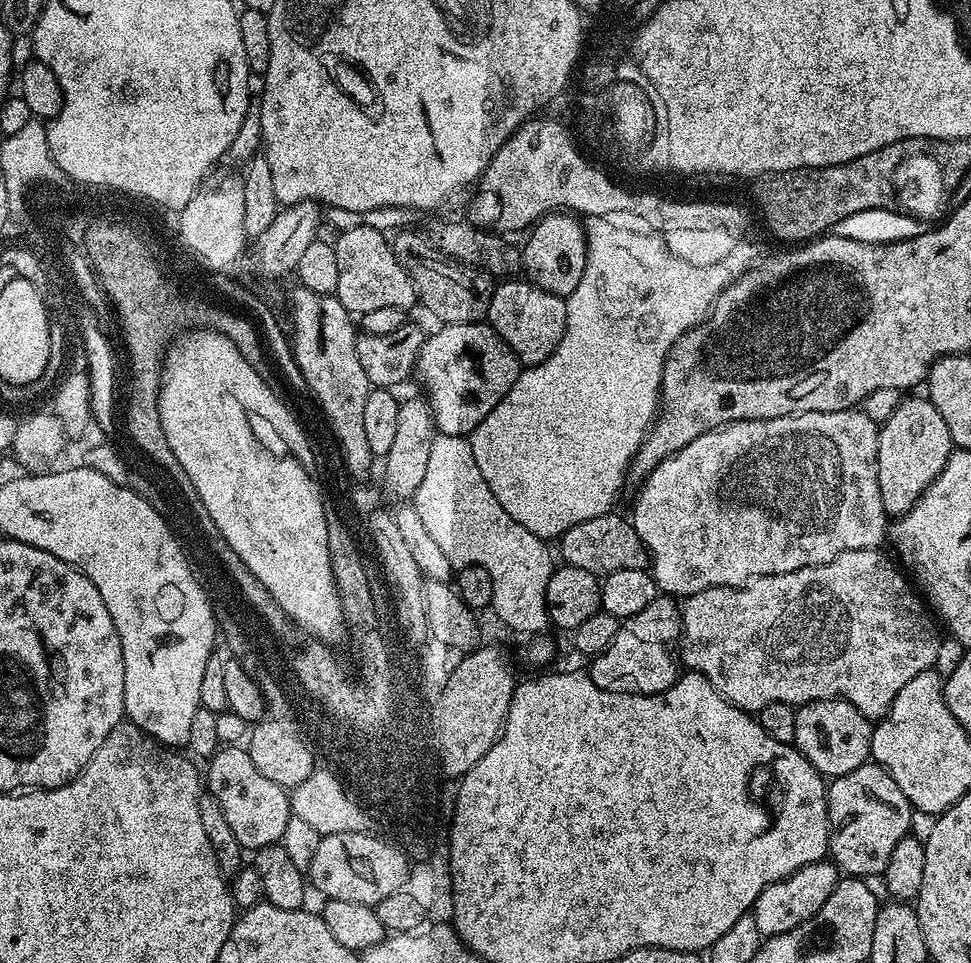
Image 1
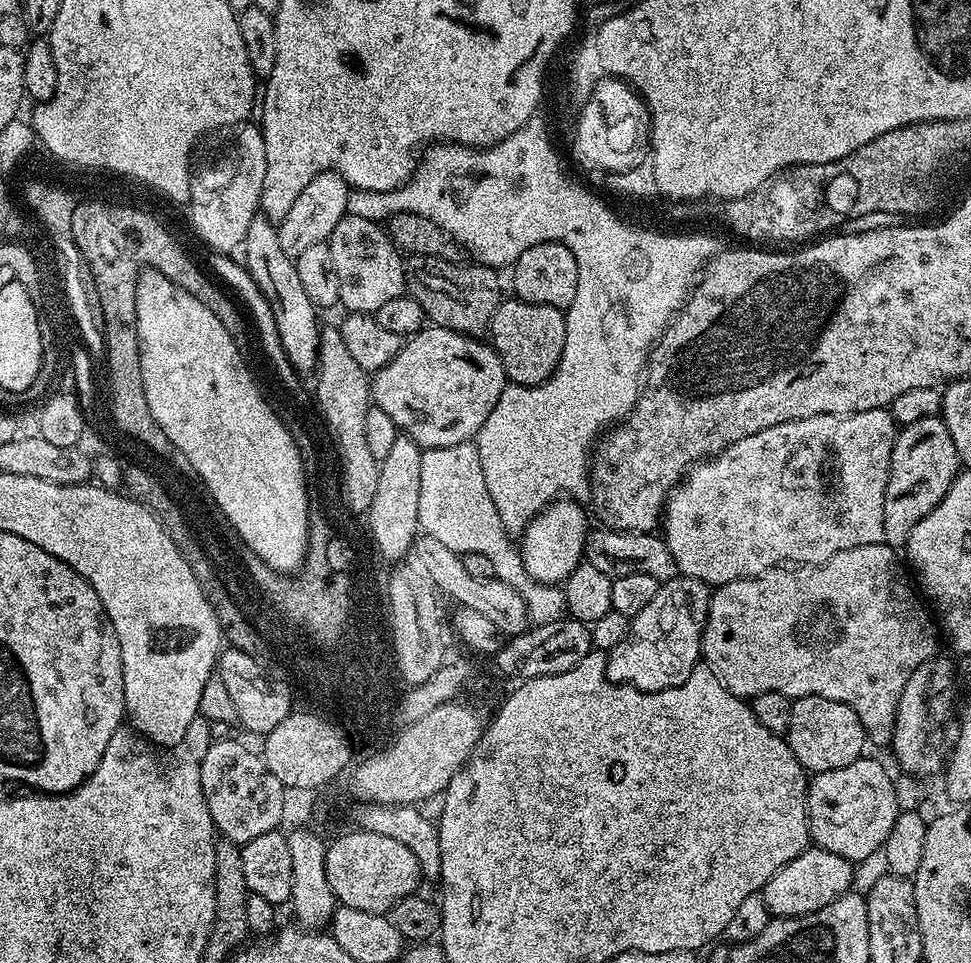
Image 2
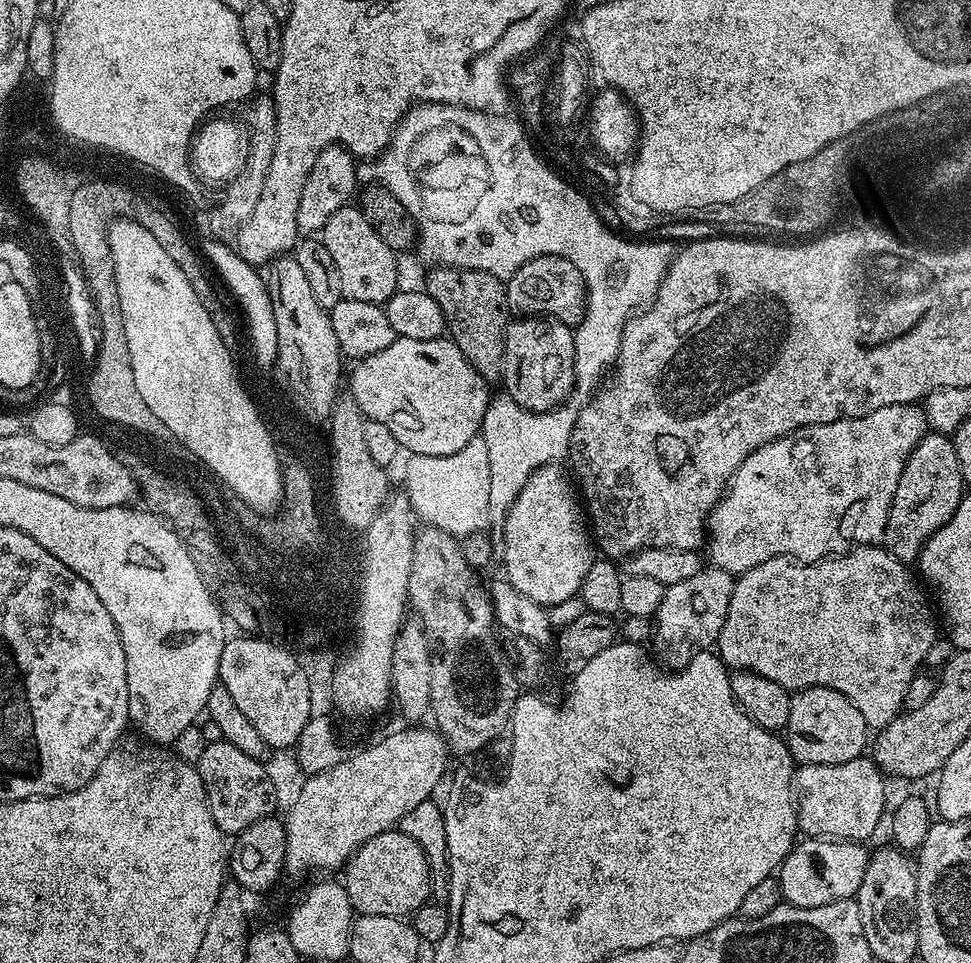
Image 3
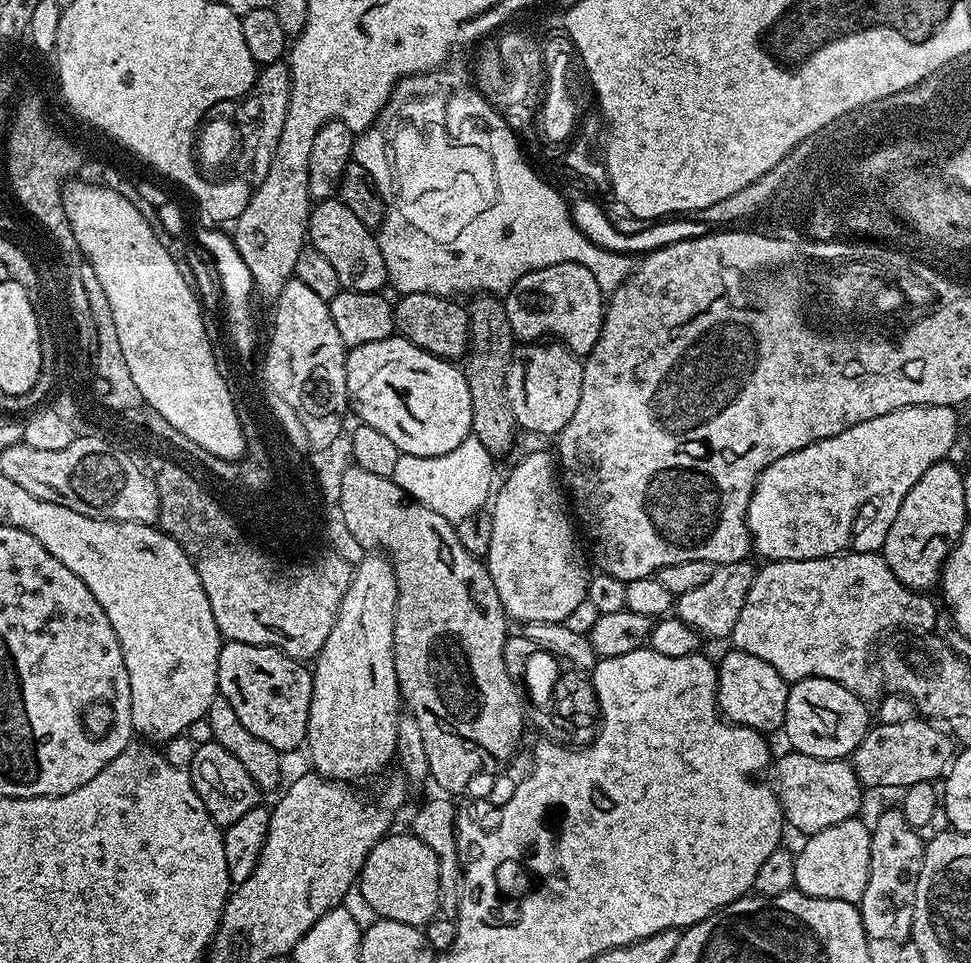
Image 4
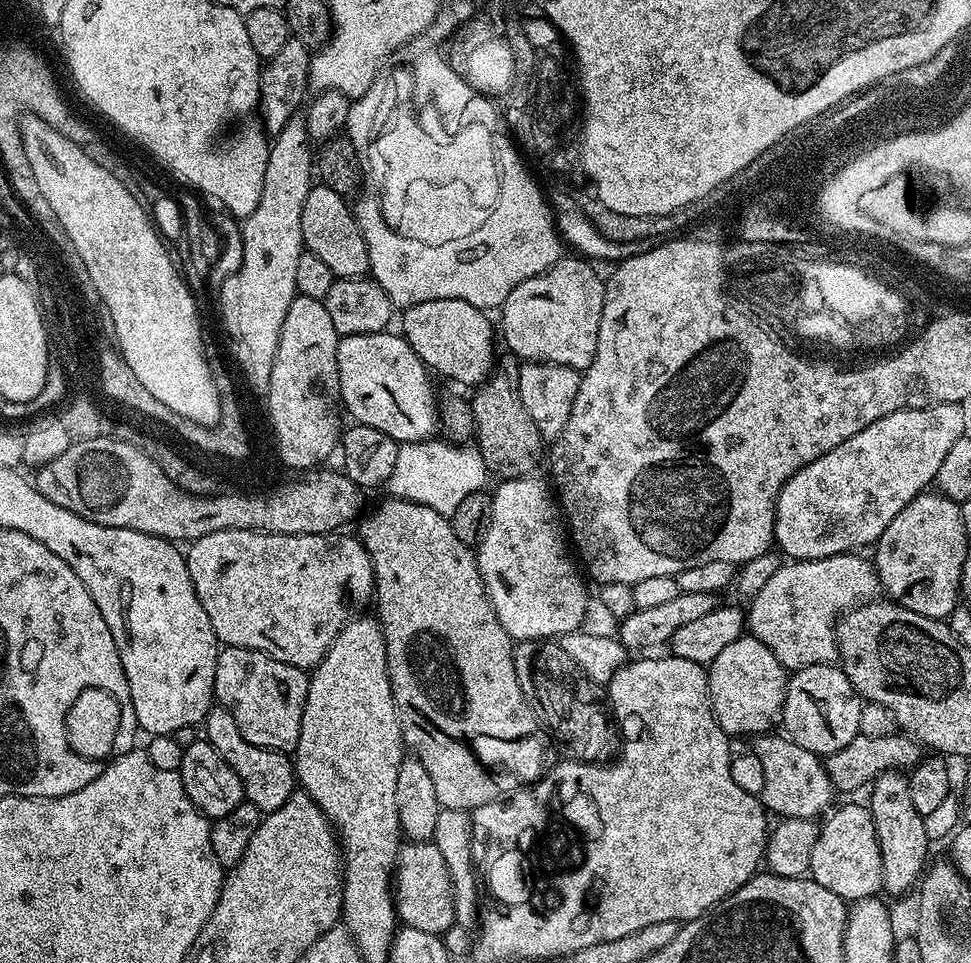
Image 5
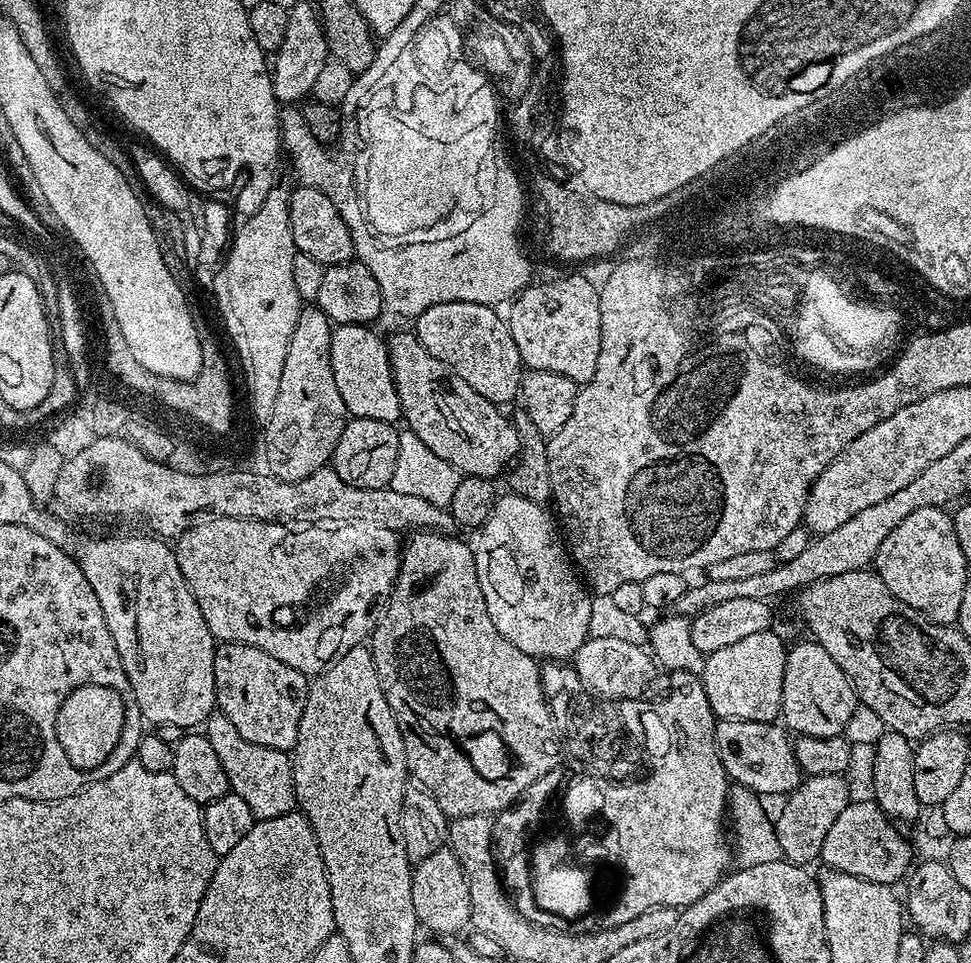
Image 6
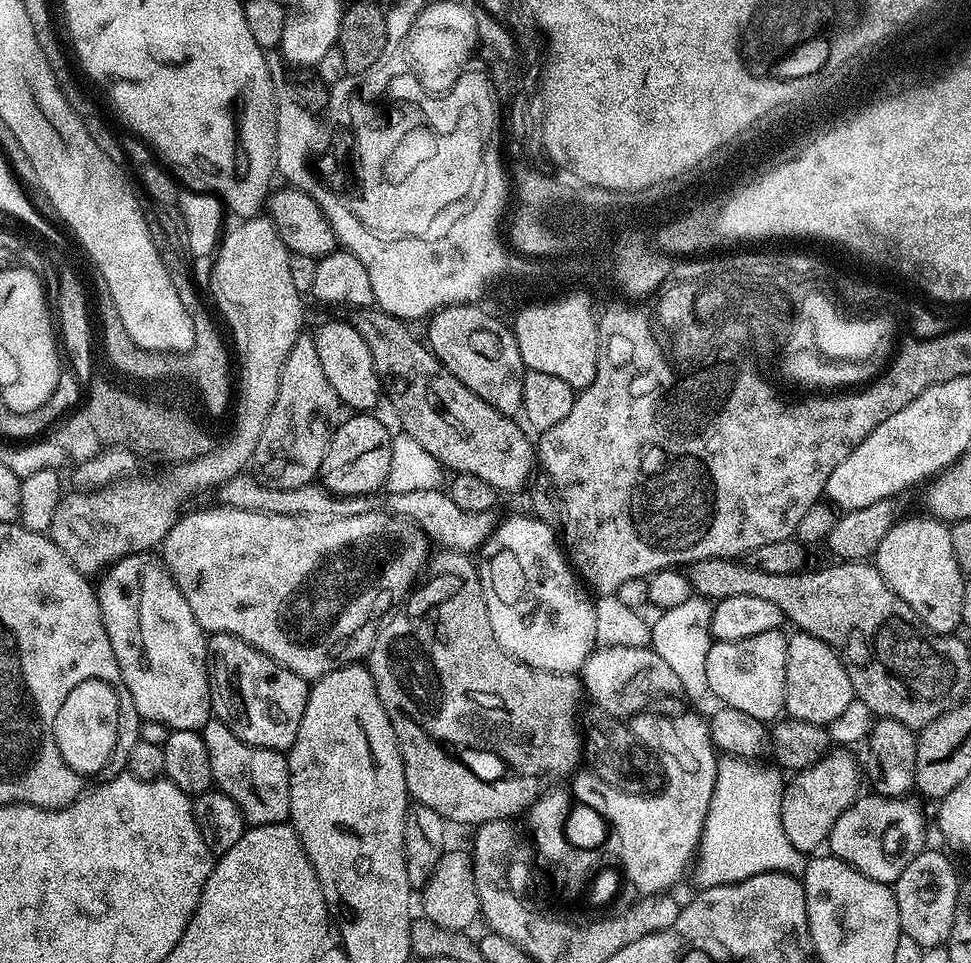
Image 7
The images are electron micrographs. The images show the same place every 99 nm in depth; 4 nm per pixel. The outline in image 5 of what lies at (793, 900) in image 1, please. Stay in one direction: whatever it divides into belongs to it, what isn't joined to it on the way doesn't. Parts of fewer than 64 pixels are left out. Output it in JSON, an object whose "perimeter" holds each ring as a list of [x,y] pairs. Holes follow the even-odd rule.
{"perimeter":[[[863,803],[844,804],[838,808],[820,824],[818,842],[814,842],[808,872],[811,880],[818,882],[818,886],[834,890],[834,894],[841,896],[845,902],[865,900],[867,896],[876,896],[884,887],[882,854],[872,813]]]}

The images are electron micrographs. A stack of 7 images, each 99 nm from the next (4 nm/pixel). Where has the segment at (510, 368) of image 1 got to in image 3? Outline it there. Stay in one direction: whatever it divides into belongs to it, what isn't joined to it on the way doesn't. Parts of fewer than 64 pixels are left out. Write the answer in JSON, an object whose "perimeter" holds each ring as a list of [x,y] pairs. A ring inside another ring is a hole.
{"perimeter":[[[397,336],[386,350],[370,354],[370,358],[359,361],[352,372],[350,398],[367,419],[382,422],[398,438],[401,449],[417,456],[445,456],[454,454],[466,446],[484,427],[484,415],[490,403],[489,381],[480,376],[478,370],[462,354],[454,341],[449,338],[418,342],[418,338]]]}

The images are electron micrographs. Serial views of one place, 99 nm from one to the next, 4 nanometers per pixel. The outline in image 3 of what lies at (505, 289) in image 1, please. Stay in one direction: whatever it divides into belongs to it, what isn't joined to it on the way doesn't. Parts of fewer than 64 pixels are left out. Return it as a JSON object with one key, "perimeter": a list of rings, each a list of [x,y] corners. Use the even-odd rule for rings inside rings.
{"perimeter":[[[546,316],[513,319],[505,330],[503,382],[506,395],[527,412],[550,412],[560,407],[576,386],[573,329]]]}

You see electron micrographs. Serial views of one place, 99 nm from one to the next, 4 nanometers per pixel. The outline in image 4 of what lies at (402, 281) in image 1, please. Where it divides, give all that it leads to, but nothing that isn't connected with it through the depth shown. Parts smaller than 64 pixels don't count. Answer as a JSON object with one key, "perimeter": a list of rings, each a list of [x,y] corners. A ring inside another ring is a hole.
{"perimeter":[[[329,198],[313,203],[308,213],[307,243],[318,250],[334,265],[341,289],[350,292],[380,292],[388,284],[386,258],[382,258],[376,232],[362,224],[339,198]]]}

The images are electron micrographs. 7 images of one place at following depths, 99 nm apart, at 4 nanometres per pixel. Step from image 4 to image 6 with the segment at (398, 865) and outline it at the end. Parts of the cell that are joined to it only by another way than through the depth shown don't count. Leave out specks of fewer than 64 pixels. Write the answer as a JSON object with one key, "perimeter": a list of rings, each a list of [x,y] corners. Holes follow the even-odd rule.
{"perimeter":[[[451,847],[434,850],[430,858],[422,858],[413,867],[412,897],[417,921],[432,932],[440,932],[441,937],[463,933],[469,927],[472,918],[470,890],[466,886],[466,874]]]}

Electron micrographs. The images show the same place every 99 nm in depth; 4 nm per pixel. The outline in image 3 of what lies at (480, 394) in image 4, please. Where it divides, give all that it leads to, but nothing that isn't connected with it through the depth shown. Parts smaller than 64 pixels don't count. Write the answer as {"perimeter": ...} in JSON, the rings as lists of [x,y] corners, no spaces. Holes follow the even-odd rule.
{"perimeter":[[[436,266],[428,276],[426,290],[443,312],[449,339],[489,382],[499,379],[503,371],[505,330],[510,322],[508,290],[505,281],[484,270]]]}

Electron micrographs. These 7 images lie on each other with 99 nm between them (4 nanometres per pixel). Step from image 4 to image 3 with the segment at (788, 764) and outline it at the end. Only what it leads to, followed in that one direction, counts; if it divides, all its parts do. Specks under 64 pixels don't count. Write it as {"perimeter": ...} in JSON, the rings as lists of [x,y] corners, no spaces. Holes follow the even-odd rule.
{"perimeter":[[[861,758],[842,762],[841,764],[802,764],[793,771],[792,774],[792,798],[796,802],[796,827],[805,837],[808,838],[831,838],[834,840],[851,840],[853,842],[867,841],[867,836],[872,836],[876,832],[876,827],[880,824],[880,819],[885,819],[886,808],[884,812],[884,783],[886,777],[871,758]]]}

